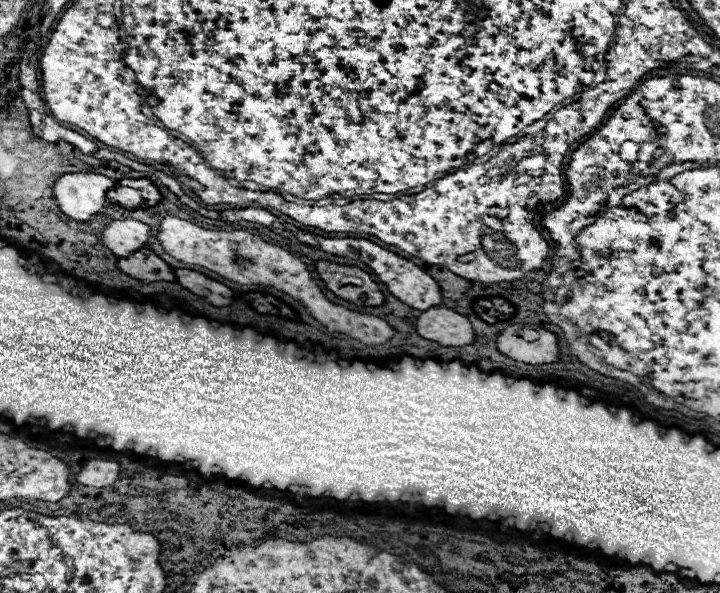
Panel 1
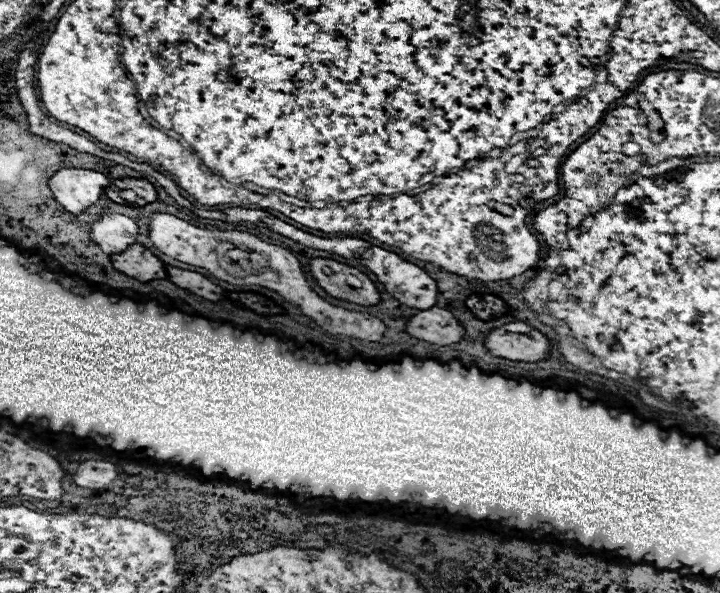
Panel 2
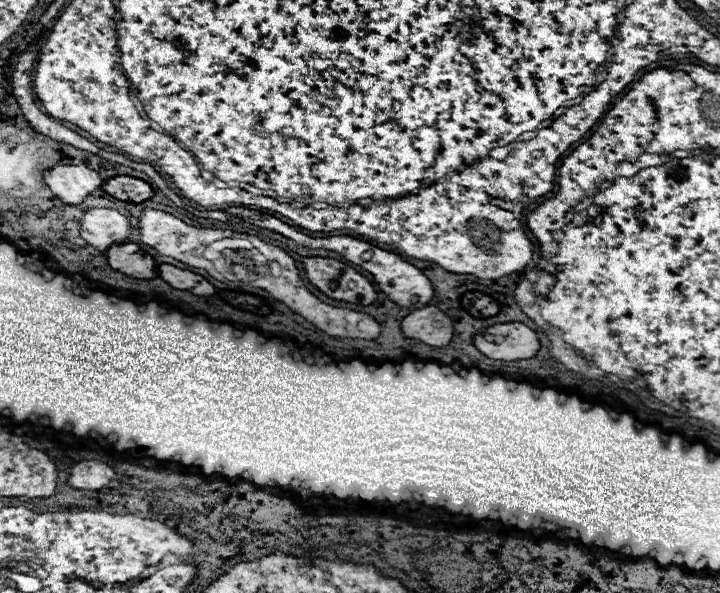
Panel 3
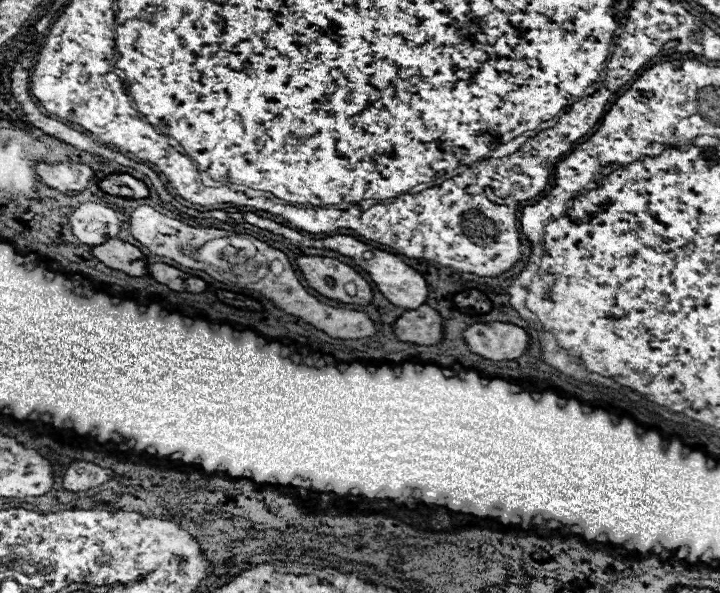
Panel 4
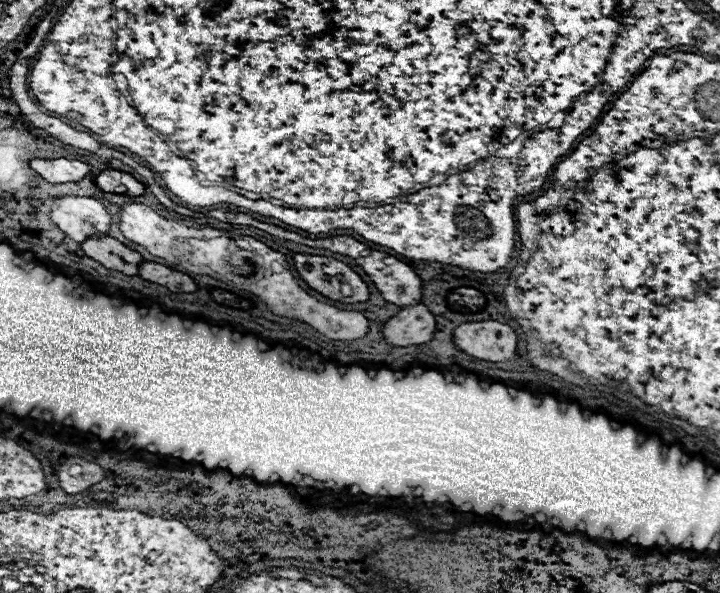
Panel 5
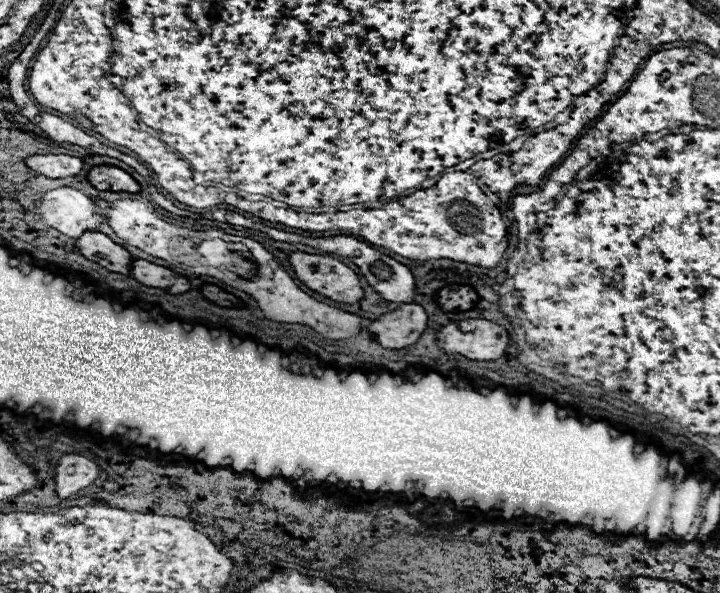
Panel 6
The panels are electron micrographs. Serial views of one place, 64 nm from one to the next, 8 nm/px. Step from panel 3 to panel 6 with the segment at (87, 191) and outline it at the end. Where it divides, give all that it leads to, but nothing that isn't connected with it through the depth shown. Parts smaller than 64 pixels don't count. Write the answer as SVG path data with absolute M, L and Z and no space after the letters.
M66 154L28 156L26 166L46 178L70 178L70 176L76 176L84 168L80 158L66 156Z

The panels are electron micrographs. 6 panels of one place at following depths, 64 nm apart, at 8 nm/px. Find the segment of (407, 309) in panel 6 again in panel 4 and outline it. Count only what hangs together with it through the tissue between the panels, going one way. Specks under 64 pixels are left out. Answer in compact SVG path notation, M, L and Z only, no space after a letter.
M422 304L416 310L406 310L396 320L394 334L402 342L434 346L444 340L444 320L434 308Z

